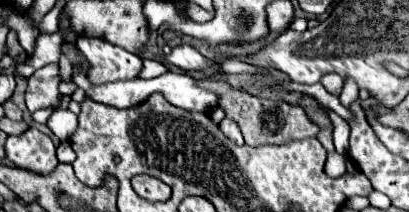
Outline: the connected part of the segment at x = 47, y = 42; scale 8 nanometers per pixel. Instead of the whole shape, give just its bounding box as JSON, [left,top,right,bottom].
[16,28,64,76]

